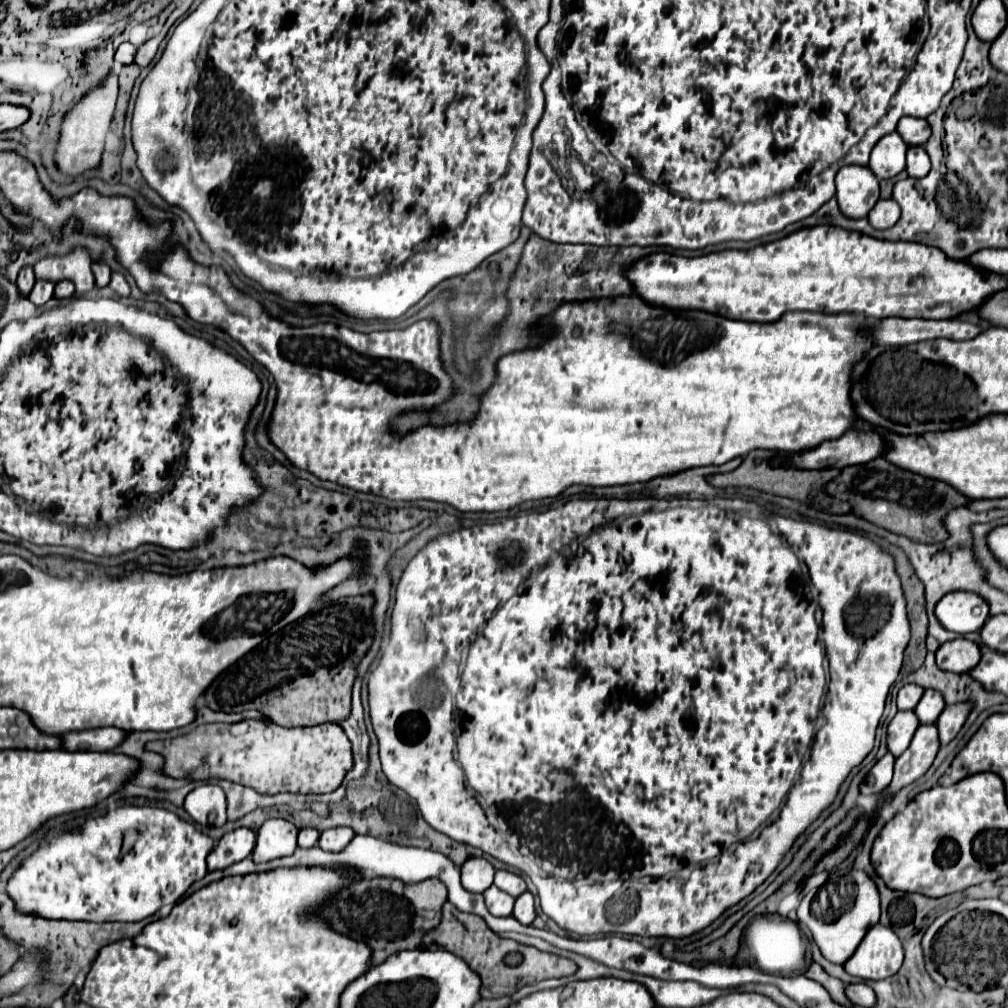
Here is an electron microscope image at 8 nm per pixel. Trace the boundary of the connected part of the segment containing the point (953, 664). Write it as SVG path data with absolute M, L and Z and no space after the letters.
M956 638L956 640L944 642L938 648L936 662L942 670L962 674L976 668L976 664L980 662L980 656L982 656L982 650L976 642L966 638Z

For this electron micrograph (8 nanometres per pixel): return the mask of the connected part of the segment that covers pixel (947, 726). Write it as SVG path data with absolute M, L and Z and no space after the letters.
M970 700L968 702L956 702L956 704L944 708L944 712L936 720L942 746L948 744L960 732L962 724L966 722L966 718L968 718L970 712L972 712L972 702Z

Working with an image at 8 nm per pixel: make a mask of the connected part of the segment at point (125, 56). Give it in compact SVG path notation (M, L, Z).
M124 42L124 44L118 46L118 50L114 54L114 60L120 62L120 64L132 64L134 62L134 54L136 54L136 48L130 42Z

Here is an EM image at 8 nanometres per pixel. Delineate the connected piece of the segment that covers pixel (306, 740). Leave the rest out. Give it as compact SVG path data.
M244 720L238 724L204 724L196 726L192 732L168 740L148 742L146 750L160 752L164 758L162 774L170 778L188 778L188 780L210 780L224 778L230 782L238 782L254 788L260 794L278 794L278 792L294 792L294 794L324 794L336 790L344 774L352 768L352 744L344 730L338 724L318 724L310 728L282 728L268 720Z

